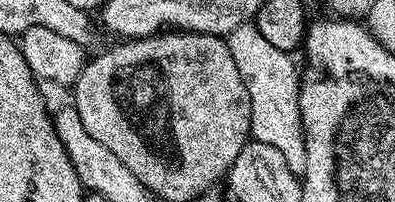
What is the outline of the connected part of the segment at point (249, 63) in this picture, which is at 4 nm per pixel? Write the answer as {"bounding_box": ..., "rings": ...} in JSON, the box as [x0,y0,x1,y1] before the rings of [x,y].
{"bounding_box":[227,24,306,175],"rings":[[[255,24],[239,26],[233,34],[227,35],[230,56],[234,56],[234,64],[238,64],[238,72],[242,72],[242,80],[246,84],[246,92],[250,92],[250,128],[251,137],[262,144],[270,144],[270,148],[278,148],[282,156],[286,156],[286,164],[290,164],[296,175],[303,175],[306,168],[306,148],[304,147],[304,129],[300,126],[300,74],[298,66],[292,63],[293,55],[286,50],[279,50],[270,45],[262,32],[258,32]]]}

